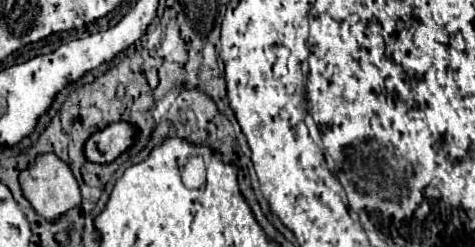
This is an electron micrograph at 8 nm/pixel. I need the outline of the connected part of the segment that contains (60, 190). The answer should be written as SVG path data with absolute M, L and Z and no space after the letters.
M43 153L27 169L23 169L19 173L19 185L21 185L23 197L33 205L33 209L41 217L45 217L49 221L55 221L61 213L65 213L67 209L81 203L79 185L75 181L69 165L63 163L55 153Z

